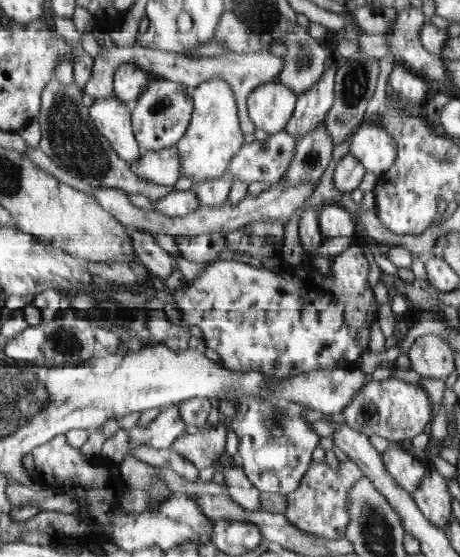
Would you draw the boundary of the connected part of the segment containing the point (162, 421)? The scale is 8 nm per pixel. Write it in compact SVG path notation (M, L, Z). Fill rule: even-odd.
M179 404L163 408L161 415L151 424L147 424L145 429L135 426L129 430L128 451L131 454L141 444L147 444L155 449L171 448L173 442L185 433L185 427Z

